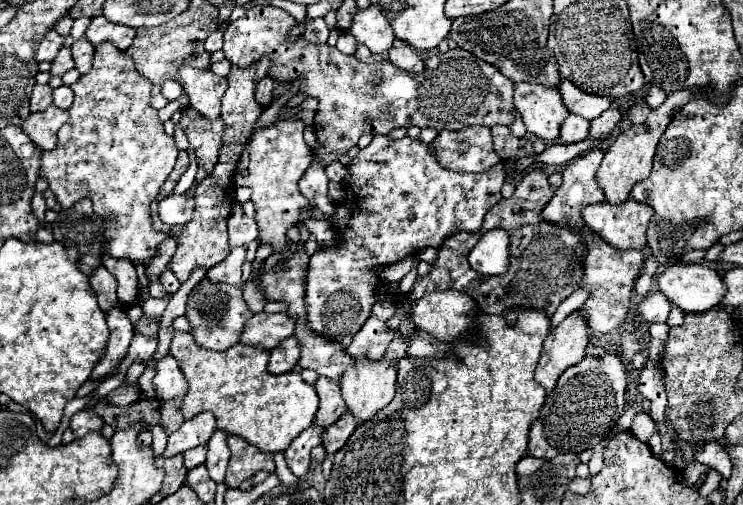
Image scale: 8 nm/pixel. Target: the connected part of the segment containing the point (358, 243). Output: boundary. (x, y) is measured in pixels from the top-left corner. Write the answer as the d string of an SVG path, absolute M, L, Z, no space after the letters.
M374 136L374 140L356 154L348 170L352 178L346 186L346 192L352 202L336 204L336 216L328 218L328 222L338 232L338 246L318 250L310 258L306 278L308 326L320 336L340 342L342 350L350 346L354 334L364 326L376 302L376 298L372 296L374 282L378 280L374 268L402 260L406 256L414 256L426 246L438 248L444 238L454 234L456 230L476 232L482 226L484 214L502 200L500 188L506 180L504 164L496 164L492 170L482 174L444 170L440 164L436 164L436 156L428 150L424 142L410 140L408 136L404 136L402 140L392 140L390 136Z

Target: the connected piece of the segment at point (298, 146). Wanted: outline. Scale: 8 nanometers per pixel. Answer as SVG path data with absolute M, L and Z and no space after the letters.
M282 108L286 116L278 116L274 126L262 128L254 132L252 140L248 142L250 152L250 166L248 166L248 178L242 180L242 186L248 186L252 190L252 204L256 210L256 224L258 224L258 246L272 246L274 252L284 252L286 244L290 242L286 232L292 226L298 226L304 218L304 214L310 212L312 204L300 194L298 180L306 172L306 168L312 162L310 146L304 142L302 132L304 124L296 120L294 116L300 112L300 108Z

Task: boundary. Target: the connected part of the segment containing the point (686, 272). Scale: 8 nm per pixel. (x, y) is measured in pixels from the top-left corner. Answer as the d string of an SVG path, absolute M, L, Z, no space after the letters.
M680 264L666 268L658 276L660 292L684 312L708 312L726 294L726 284L716 270L704 264Z

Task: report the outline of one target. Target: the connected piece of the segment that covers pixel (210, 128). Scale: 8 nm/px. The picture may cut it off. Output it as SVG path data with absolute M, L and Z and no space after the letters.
M183 114L180 120L180 126L186 136L190 146L196 152L196 162L198 162L198 174L196 174L196 182L202 182L214 168L214 164L218 162L218 150L222 146L220 138L222 138L222 118L218 120L208 121L200 116L189 118L188 114Z

